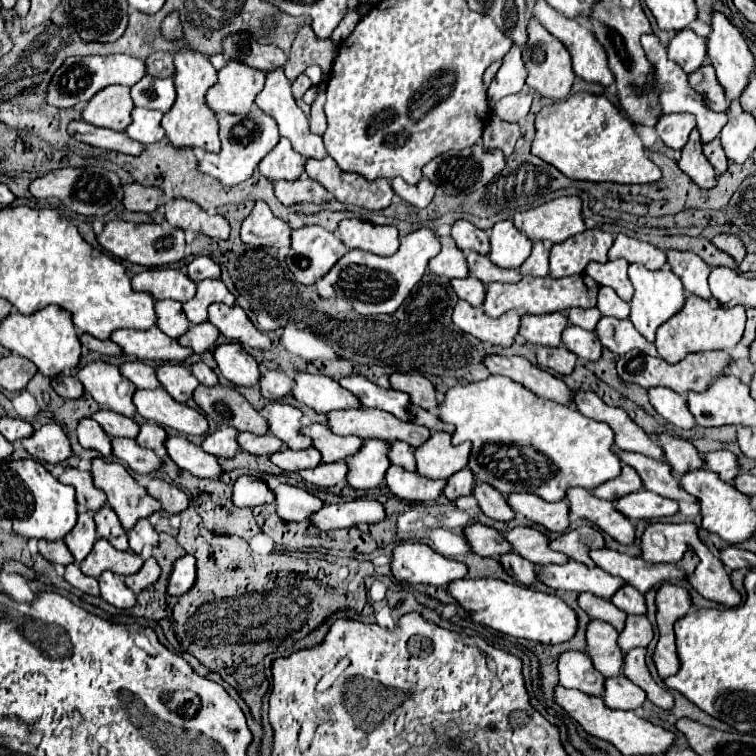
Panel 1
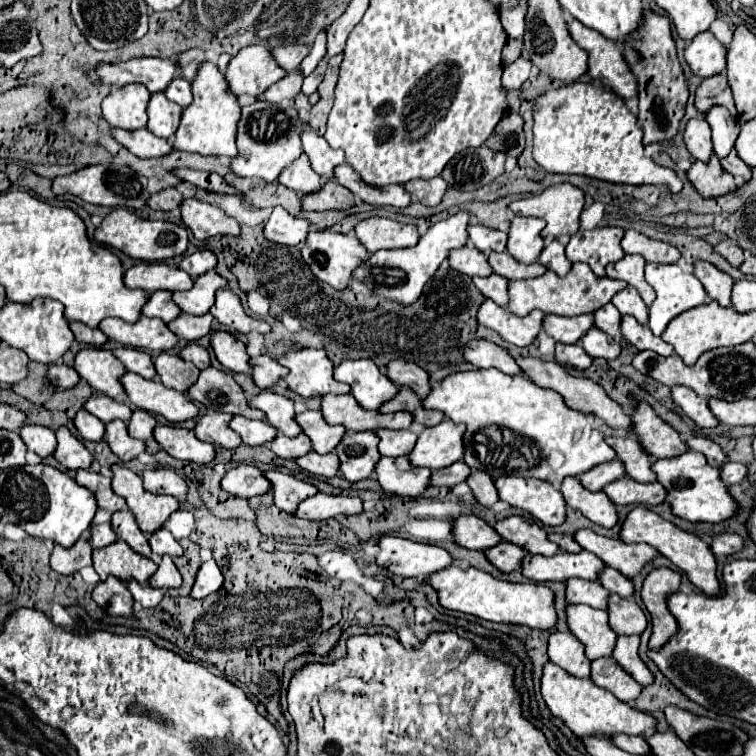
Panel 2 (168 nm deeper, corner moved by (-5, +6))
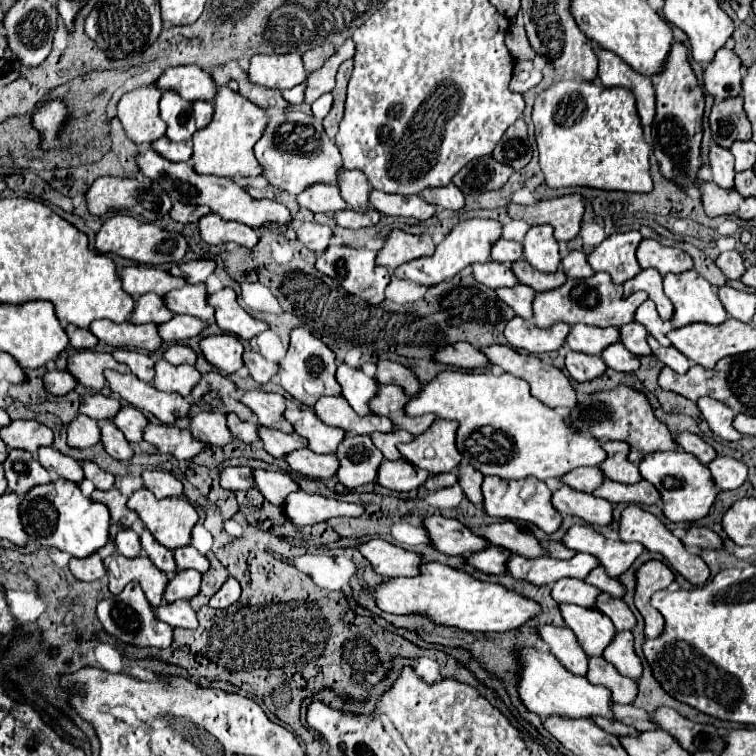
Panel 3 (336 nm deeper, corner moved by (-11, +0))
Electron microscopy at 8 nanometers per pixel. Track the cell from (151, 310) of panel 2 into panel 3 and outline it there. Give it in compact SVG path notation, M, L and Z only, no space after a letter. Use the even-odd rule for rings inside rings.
M147 293L137 299L137 307L133 311L131 323L157 323L157 325L161 325L171 319L173 319L173 313L165 307L163 299L155 293Z

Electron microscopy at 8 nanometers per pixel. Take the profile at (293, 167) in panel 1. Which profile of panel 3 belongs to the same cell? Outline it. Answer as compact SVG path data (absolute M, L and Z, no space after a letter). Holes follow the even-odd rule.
M313 183L297 195L297 203L315 213L335 213L347 203L341 199L339 189L331 183Z

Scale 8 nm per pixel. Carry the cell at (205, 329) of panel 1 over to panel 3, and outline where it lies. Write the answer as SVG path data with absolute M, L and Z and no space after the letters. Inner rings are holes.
M175 315L169 323L159 325L159 335L167 343L171 343L171 341L181 341L189 337L199 337L205 327L207 327L207 321L201 321L189 315Z

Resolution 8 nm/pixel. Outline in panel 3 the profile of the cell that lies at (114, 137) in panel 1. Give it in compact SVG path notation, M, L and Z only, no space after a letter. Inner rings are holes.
M165 135L151 143L151 149L169 161L187 161L191 157L191 141L173 143Z

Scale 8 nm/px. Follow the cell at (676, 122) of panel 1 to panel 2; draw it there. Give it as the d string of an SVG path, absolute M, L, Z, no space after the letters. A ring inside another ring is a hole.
M703 117L691 119L685 127L685 143L689 153L699 161L709 161L713 155L713 141L711 141L711 129L709 123Z

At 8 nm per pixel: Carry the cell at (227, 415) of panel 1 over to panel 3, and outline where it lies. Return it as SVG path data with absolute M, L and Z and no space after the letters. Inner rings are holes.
M207 373L203 379L193 387L191 397L193 403L201 411L213 411L213 413L235 413L241 421L251 419L251 409L245 407L237 395L235 395L235 383L219 373Z

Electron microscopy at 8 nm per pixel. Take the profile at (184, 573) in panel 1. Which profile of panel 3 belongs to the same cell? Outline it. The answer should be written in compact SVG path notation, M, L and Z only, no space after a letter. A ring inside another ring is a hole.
M229 577L229 579L223 583L223 587L211 597L209 607L213 607L213 609L225 609L225 607L233 605L233 603L239 599L239 595L241 595L239 581L233 579L233 577Z

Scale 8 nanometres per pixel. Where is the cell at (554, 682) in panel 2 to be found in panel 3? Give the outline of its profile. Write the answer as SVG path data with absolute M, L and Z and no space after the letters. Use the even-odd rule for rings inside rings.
M519 649L519 659L523 665L521 671L521 685L519 695L525 707L539 717L567 717L567 719L591 719L591 717L605 717L615 719L615 713L611 709L611 691L607 687L599 687L589 683L587 677L571 675L549 651L541 649Z

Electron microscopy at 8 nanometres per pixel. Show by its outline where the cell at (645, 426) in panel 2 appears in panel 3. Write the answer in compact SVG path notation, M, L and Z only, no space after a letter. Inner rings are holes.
M621 385L613 391L607 391L607 393L597 393L591 399L591 403L579 403L571 411L571 425L579 431L587 431L587 433L595 435L595 439L627 441L631 445L629 457L633 463L641 463L643 457L647 457L649 453L679 449L679 445L673 439L673 435L669 433L667 425L655 417L653 407L651 407L649 399L645 397L645 393L635 391L633 387L625 387L625 385Z

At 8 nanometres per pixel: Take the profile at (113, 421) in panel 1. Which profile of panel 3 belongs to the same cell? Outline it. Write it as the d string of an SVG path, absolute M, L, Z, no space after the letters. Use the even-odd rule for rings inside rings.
M95 393L95 395L89 395L81 401L81 407L79 411L91 419L97 419L97 421L109 421L113 419L119 411L121 411L121 403L113 397L107 397L107 395L101 395L101 393Z

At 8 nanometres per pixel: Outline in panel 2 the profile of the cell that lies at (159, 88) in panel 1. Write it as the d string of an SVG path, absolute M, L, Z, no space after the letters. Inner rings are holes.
M181 77L175 79L175 81L167 87L165 95L167 95L171 101L179 103L181 107L191 105L191 101L193 101L193 95L191 95L191 83L185 81L185 79L181 79Z

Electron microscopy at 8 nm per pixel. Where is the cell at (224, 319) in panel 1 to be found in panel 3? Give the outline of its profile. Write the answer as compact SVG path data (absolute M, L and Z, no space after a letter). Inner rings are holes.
M221 289L221 291L213 293L211 299L209 299L209 303L211 303L211 307L215 309L217 325L219 325L223 331L227 331L227 333L237 335L239 339L249 341L249 339L255 337L257 333L269 329L267 323L253 319L253 317L237 303L237 297L235 297L235 291L233 291L233 289Z

